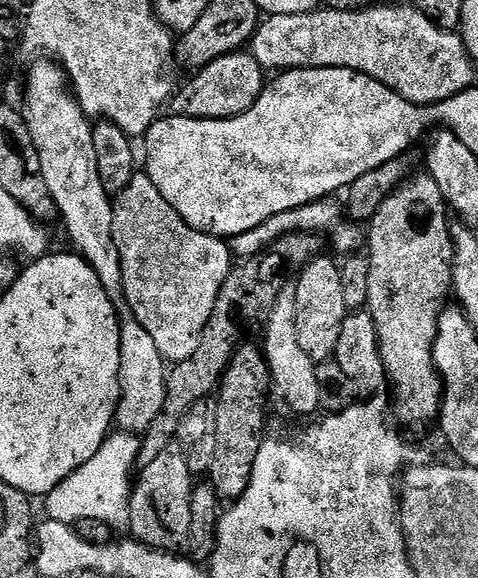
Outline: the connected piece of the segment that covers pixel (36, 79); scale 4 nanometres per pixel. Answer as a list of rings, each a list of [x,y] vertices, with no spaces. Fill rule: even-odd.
[[[38,58],[33,61],[30,68],[30,77],[26,80],[26,108],[21,109],[22,117],[26,119],[28,134],[32,134],[32,146],[36,146],[36,154],[40,154],[40,170],[44,170],[44,182],[48,182],[48,190],[58,207],[61,223],[66,223],[66,232],[74,243],[73,251],[84,257],[89,262],[96,276],[100,278],[100,284],[108,294],[108,298],[114,303],[114,309],[118,315],[120,330],[120,398],[118,399],[118,411],[116,424],[123,432],[131,434],[145,434],[156,418],[164,410],[166,405],[166,381],[168,375],[167,361],[163,360],[156,342],[152,342],[152,334],[140,326],[140,322],[134,319],[132,310],[128,306],[126,296],[122,292],[122,267],[120,266],[120,250],[116,250],[116,238],[112,234],[112,214],[114,206],[112,197],[104,190],[104,182],[100,182],[100,170],[96,170],[96,146],[92,146],[91,117],[83,112],[78,105],[78,98],[72,91],[72,85],[62,65],[49,59]]]

